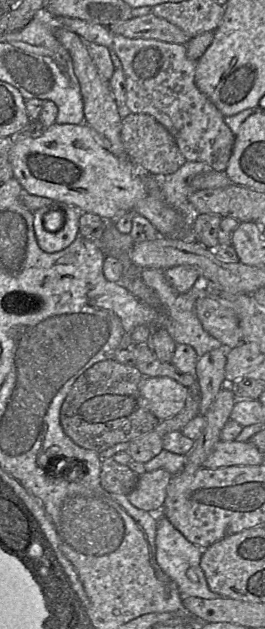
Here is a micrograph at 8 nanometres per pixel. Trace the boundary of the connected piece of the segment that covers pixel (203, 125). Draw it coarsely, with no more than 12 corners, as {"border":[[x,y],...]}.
{"border":[[67,16],[114,50],[125,108],[153,116],[187,161],[225,171],[235,135],[197,88],[185,44]]}

